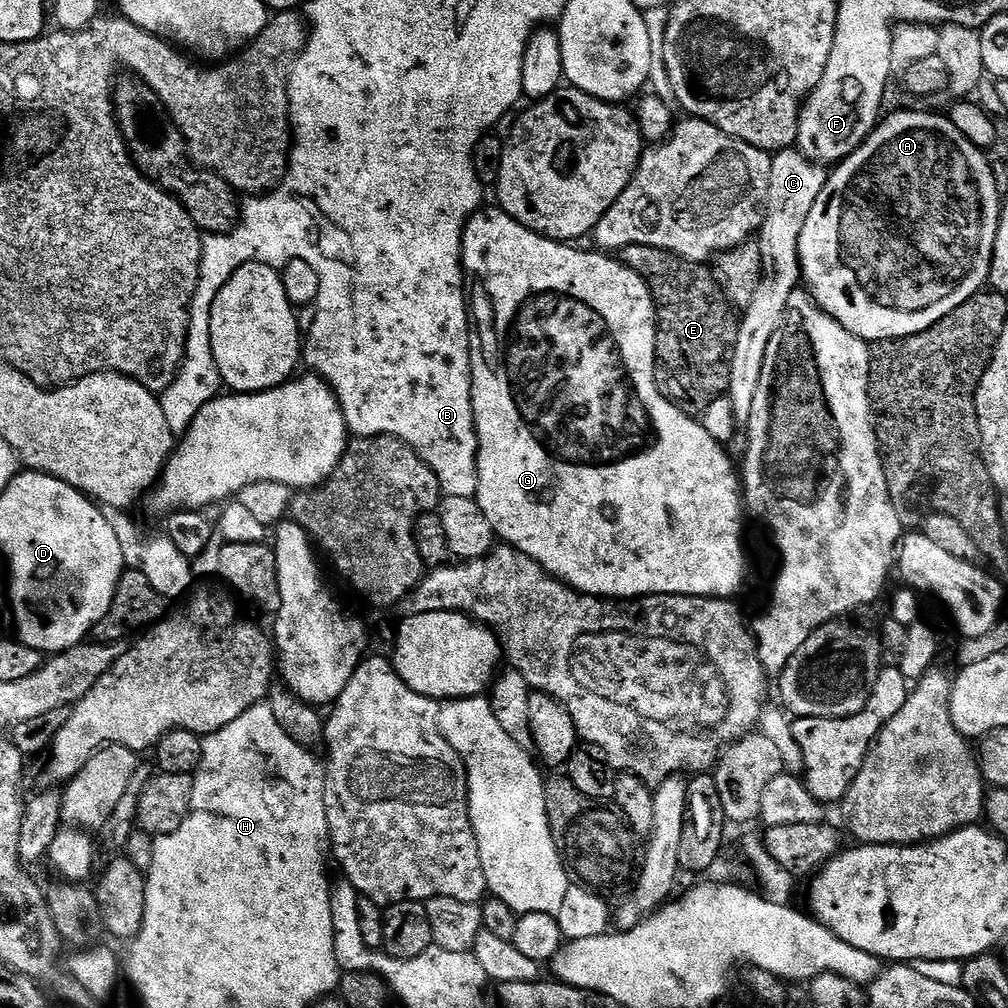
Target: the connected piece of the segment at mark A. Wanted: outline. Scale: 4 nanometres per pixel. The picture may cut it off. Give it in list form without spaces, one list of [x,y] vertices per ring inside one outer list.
[[[896,112],[893,116],[887,116],[877,123],[874,131],[862,141],[859,148],[827,173],[822,194],[818,194],[810,210],[798,242],[802,284],[808,295],[815,300],[817,309],[831,320],[836,320],[845,331],[865,342],[904,340],[907,336],[925,332],[927,328],[946,318],[946,314],[962,306],[962,302],[969,300],[975,292],[981,291],[988,284],[988,271],[992,265],[992,251],[996,245],[996,231],[1000,225],[1002,207],[1001,197],[993,196],[987,186],[982,187],[981,181],[980,184],[976,181],[963,150],[956,145],[957,137],[947,115],[935,116],[932,112]]]

